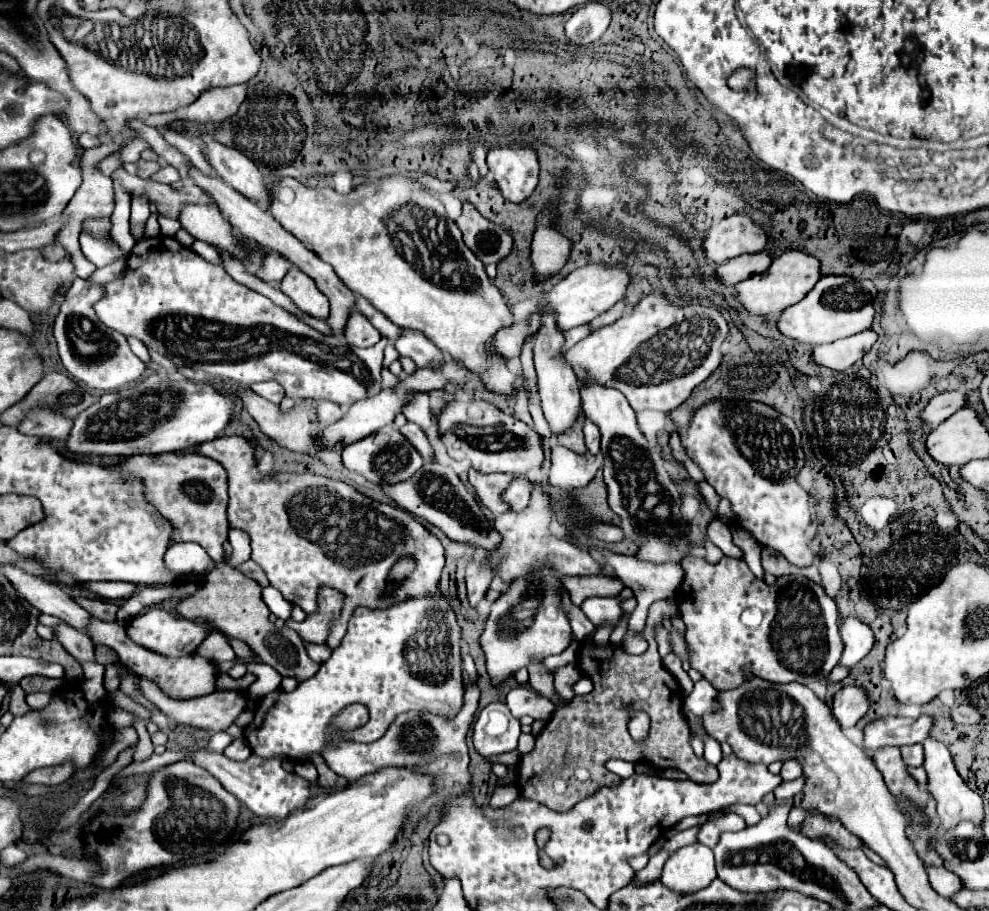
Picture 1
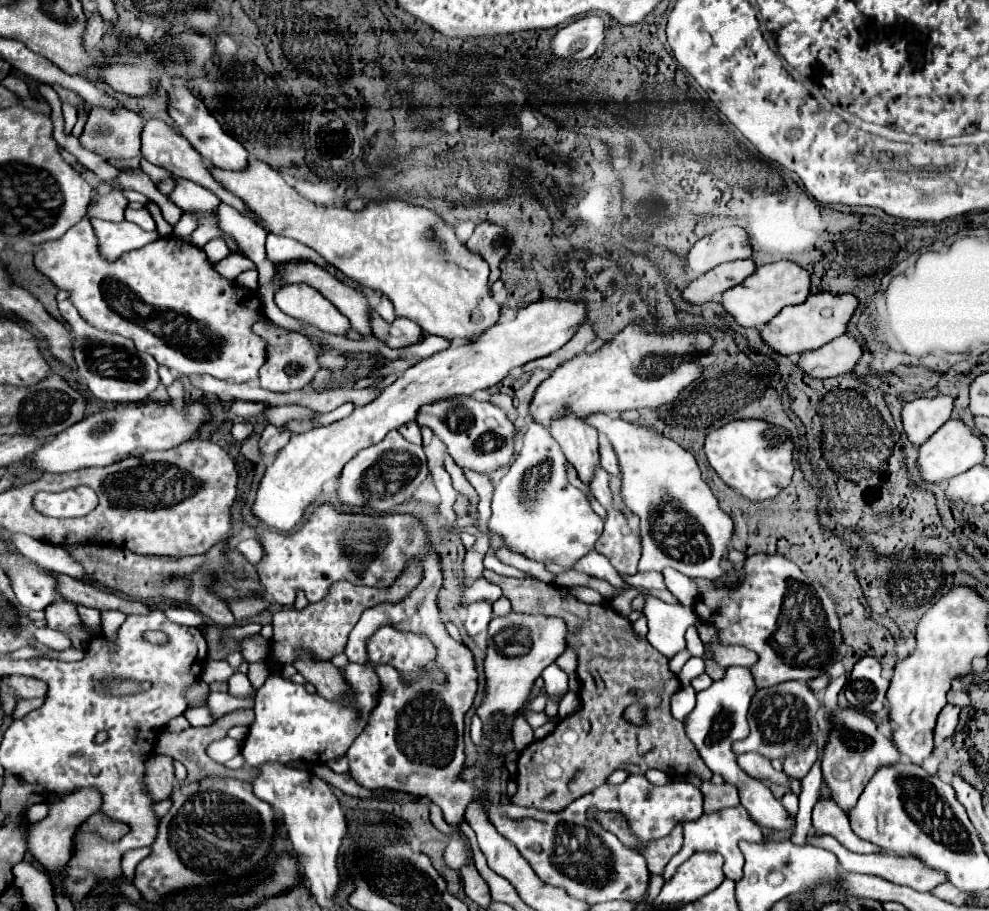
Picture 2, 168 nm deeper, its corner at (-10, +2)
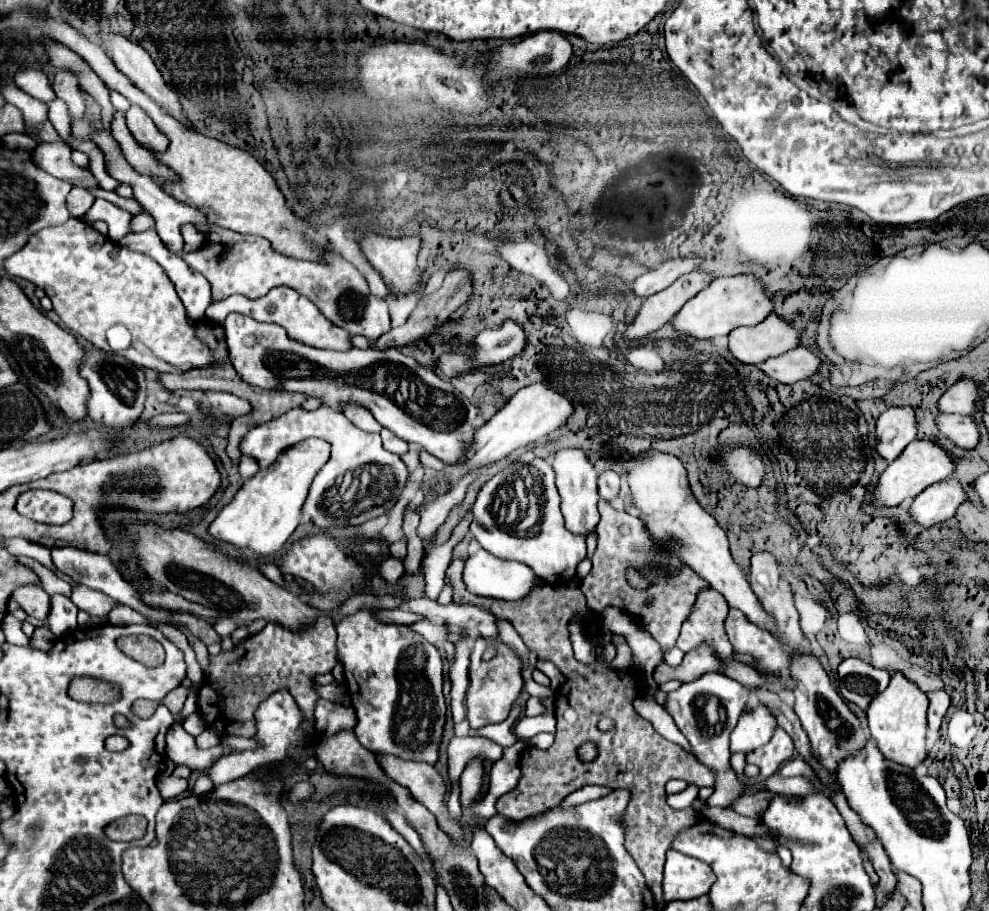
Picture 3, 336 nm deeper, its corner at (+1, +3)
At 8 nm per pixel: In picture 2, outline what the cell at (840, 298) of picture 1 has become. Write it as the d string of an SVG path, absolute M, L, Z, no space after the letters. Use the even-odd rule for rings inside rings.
M832 292L810 294L806 302L798 304L798 306L788 306L780 314L776 314L760 334L772 350L776 350L784 356L802 354L808 350L816 350L816 348L840 338L842 334L846 334L848 322L852 318L852 314L858 310L858 306L860 306L860 300L854 294L832 294Z

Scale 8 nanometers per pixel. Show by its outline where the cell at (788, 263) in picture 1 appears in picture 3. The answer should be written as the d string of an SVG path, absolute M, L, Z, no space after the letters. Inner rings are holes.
M733 275L713 279L703 293L689 299L683 309L673 319L673 331L679 337L693 339L713 339L719 335L729 335L737 327L753 327L761 323L773 309L771 297L763 293L763 287L749 275Z

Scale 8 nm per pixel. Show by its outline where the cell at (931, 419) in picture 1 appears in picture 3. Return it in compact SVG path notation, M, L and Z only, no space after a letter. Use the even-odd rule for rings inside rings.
M891 407L885 409L875 427L877 445L875 451L885 461L893 461L917 435L915 413L909 407Z

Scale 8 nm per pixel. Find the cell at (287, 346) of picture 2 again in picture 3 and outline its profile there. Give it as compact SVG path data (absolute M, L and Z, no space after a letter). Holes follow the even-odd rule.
M229 313L225 323L225 335L227 335L227 345L229 345L229 355L235 371L241 375L241 379L253 387L261 389L285 389L293 393L303 393L303 395L313 395L313 399L321 399L325 407L341 409L341 403L357 403L373 413L373 417L389 431L393 431L397 437L407 441L409 445L419 445L437 459L445 463L457 463L465 449L473 441L475 429L471 427L471 421L477 415L475 405L459 393L449 381L439 379L431 369L423 367L417 363L413 357L407 357L399 353L397 349L351 349L345 353L337 351L325 351L325 349L315 349L309 345L303 345L299 341L291 341L285 333L275 323L259 323L247 315L241 313Z

